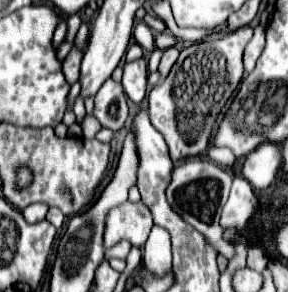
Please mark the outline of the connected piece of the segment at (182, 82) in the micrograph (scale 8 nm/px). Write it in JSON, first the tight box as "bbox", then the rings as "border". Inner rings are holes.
{"bbox":[149,26,253,162],"border":[[[243,26],[231,34],[215,36],[205,42],[187,46],[185,50],[181,50],[163,84],[157,84],[151,90],[149,118],[169,144],[173,162],[179,162],[187,156],[199,156],[209,148],[213,130],[243,80],[243,50],[251,36],[253,28]]]}

